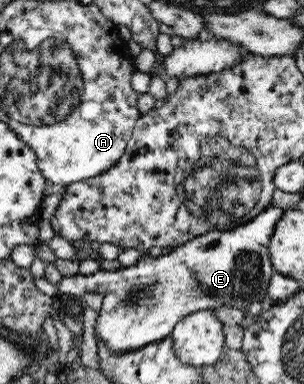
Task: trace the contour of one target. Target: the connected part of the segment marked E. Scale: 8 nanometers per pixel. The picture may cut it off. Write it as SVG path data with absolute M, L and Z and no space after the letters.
M269 205L267 210L244 225L233 229L216 228L204 235L195 237L179 247L172 248L168 254L153 257L142 256L131 266L118 270L102 270L91 275L71 275L62 277L57 289L59 294L71 297L87 297L96 292L102 295L103 301L95 324L95 334L100 343L104 343L115 353L137 351L151 343L163 341L173 331L177 323L186 315L196 311L211 310L227 305L237 309L247 310L249 305L264 302L268 298L270 279L274 272L270 260L270 237L273 236L277 221L283 217L283 209Z

